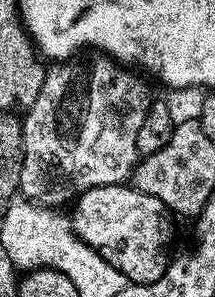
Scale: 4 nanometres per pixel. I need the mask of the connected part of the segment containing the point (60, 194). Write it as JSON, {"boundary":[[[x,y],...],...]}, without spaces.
{"boundary":[[[84,57],[53,65],[56,67],[44,75],[38,100],[22,118],[24,155],[19,193],[37,206],[64,208],[90,188],[127,183],[138,161],[138,127],[152,107],[151,88],[135,69],[111,57]]]}

